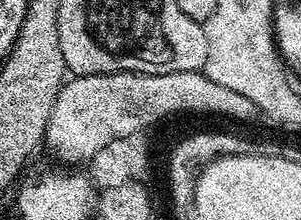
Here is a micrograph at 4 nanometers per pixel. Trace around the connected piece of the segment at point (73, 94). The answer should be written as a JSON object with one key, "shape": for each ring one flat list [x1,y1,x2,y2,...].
{"shape":[[202,71,74,75,56,95,44,145,52,152,59,153,70,164,67,166,78,167,81,161,92,162,114,140,149,130,149,125,173,113,208,113,246,121,254,112,250,99,213,82]]}

